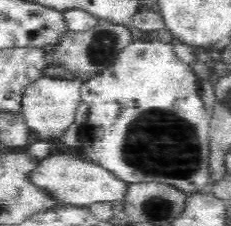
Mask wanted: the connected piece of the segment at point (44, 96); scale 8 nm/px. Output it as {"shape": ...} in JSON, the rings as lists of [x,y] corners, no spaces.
{"shape":[[[45,76],[30,83],[23,91],[19,112],[29,129],[38,133],[40,139],[57,140],[69,125],[75,121],[75,111],[82,101],[80,87],[82,82],[61,81]]]}

